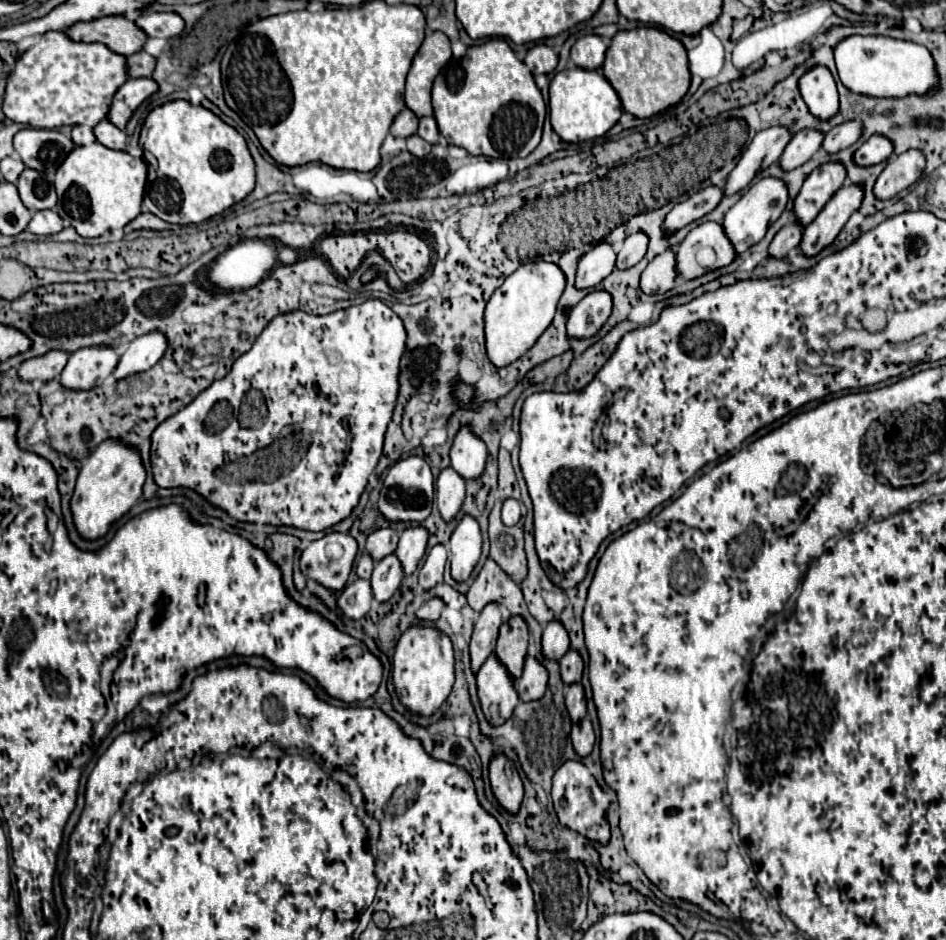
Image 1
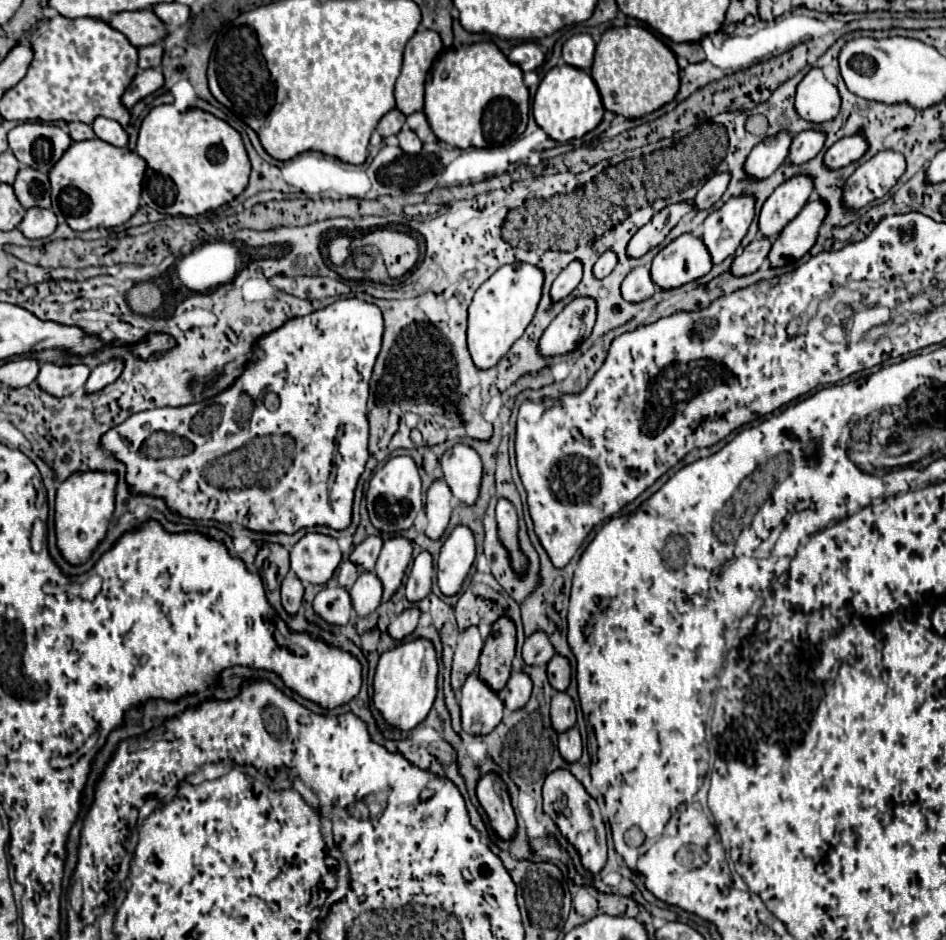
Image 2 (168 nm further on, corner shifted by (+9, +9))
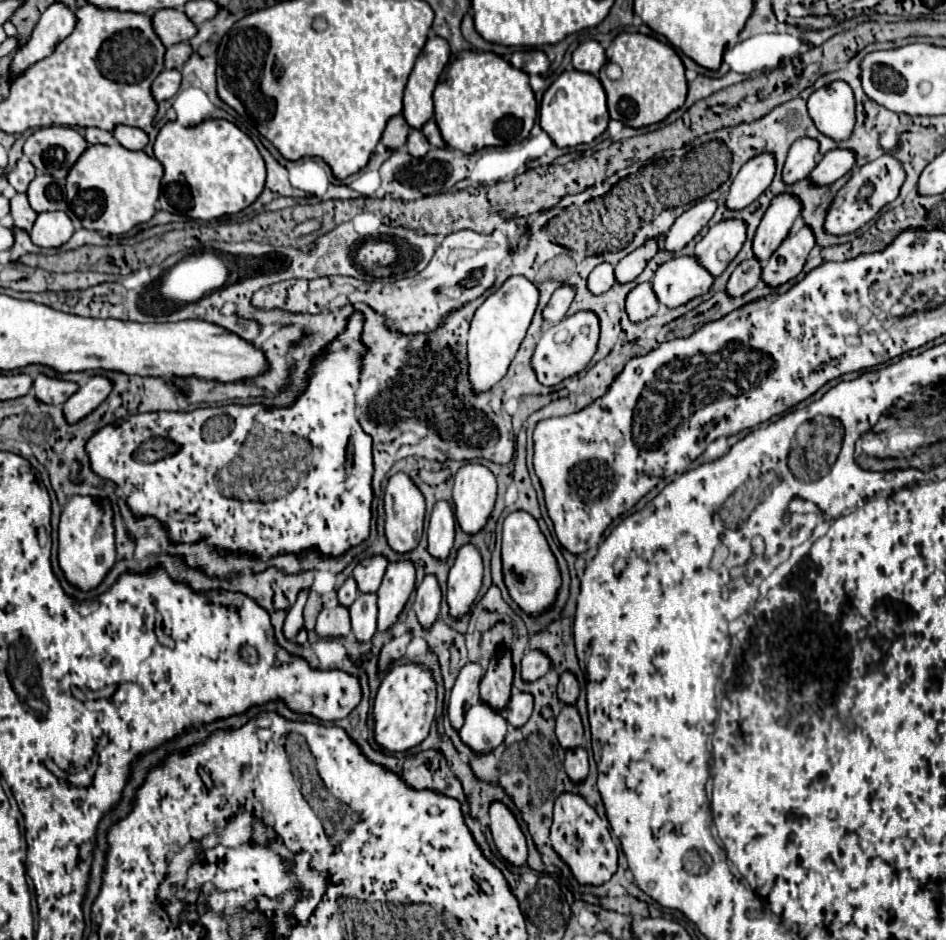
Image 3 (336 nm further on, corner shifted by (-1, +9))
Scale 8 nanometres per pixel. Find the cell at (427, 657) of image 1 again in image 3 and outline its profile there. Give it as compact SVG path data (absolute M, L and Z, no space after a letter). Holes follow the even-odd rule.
M396 664L386 674L374 698L374 740L390 752L406 752L418 746L430 732L436 712L436 684L432 674L416 664Z

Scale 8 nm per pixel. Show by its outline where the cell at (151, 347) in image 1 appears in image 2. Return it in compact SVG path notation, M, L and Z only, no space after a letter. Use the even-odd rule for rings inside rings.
M112 358L112 360L104 362L104 364L98 364L92 370L92 374L90 374L88 382L86 382L86 392L98 392L104 386L112 384L122 374L122 370L124 370L124 360L122 358Z

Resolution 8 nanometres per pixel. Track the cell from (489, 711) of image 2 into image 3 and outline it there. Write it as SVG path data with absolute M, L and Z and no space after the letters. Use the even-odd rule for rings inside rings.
M478 702L466 712L466 722L460 730L460 740L474 752L486 754L502 744L508 722L488 704Z

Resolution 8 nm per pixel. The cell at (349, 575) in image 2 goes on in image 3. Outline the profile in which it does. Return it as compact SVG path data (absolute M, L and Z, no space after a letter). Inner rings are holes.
M348 578L344 582L344 586L338 590L338 602L344 606L344 608L350 608L350 604L356 600L358 596L358 588L356 588L356 582L352 578Z

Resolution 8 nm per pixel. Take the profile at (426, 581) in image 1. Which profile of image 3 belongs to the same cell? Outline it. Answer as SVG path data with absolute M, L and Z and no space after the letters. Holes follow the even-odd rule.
M426 576L424 582L416 590L416 602L412 606L420 626L424 630L430 630L432 624L438 620L440 600L442 600L442 592L438 586L438 580L434 576Z

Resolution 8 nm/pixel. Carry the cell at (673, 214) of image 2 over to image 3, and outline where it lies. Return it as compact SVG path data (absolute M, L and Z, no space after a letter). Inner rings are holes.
M646 240L644 246L640 246L638 250L630 252L626 258L622 258L616 266L614 266L614 278L618 284L626 284L632 282L646 266L646 262L658 252L658 240Z

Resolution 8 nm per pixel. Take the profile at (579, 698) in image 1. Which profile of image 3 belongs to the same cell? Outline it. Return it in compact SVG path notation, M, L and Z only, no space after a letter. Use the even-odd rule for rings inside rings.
M562 706L562 712L556 718L556 738L564 750L574 750L582 746L584 728L576 706Z

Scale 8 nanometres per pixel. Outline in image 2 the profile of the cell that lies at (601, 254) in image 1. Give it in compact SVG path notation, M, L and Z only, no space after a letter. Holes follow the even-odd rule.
M572 260L572 264L568 264L560 274L558 278L554 280L552 288L550 288L550 296L554 302L562 300L564 296L568 296L582 280L582 264L580 260Z

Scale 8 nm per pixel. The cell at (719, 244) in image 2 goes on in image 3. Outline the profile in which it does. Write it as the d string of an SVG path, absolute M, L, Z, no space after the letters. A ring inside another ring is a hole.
M724 220L708 230L696 244L694 256L714 278L720 276L734 260L746 240L746 224L742 220Z

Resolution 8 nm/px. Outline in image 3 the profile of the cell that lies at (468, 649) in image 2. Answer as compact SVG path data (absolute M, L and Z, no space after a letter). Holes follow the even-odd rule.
M466 664L452 688L450 700L448 700L448 718L452 722L454 730L460 730L464 724L466 710L478 702L478 684L480 684L482 668L480 664Z

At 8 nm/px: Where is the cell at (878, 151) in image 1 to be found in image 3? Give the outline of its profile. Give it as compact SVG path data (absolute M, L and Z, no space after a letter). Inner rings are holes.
M830 150L818 164L816 168L810 172L810 180L814 180L814 184L832 184L838 178L842 178L848 170L854 168L854 152L850 150Z

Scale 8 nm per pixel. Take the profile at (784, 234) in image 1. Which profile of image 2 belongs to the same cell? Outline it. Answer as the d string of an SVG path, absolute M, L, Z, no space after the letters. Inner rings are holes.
M766 236L764 238L758 238L758 240L752 240L744 248L744 252L734 258L732 274L734 276L744 276L744 274L752 274L754 270L758 270L760 264L768 258L770 248L772 248L772 242Z

